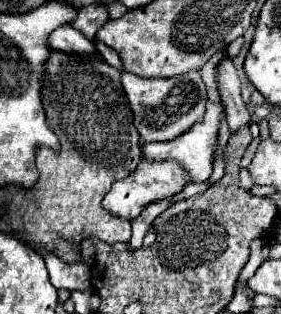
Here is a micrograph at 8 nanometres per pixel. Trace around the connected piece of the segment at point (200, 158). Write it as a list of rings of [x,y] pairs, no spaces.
[[[209,102],[207,104],[207,112],[205,112],[205,118],[195,124],[189,132],[185,132],[181,138],[177,140],[171,140],[171,142],[151,142],[151,144],[143,144],[143,158],[145,160],[151,160],[151,162],[165,162],[165,160],[175,160],[183,172],[187,172],[187,176],[191,176],[189,184],[199,184],[199,182],[205,182],[209,176],[211,176],[211,170],[213,170],[213,160],[215,160],[215,154],[213,154],[213,144],[215,144],[215,138],[219,134],[219,118],[223,114],[223,106],[221,104],[215,104],[215,102]]]

